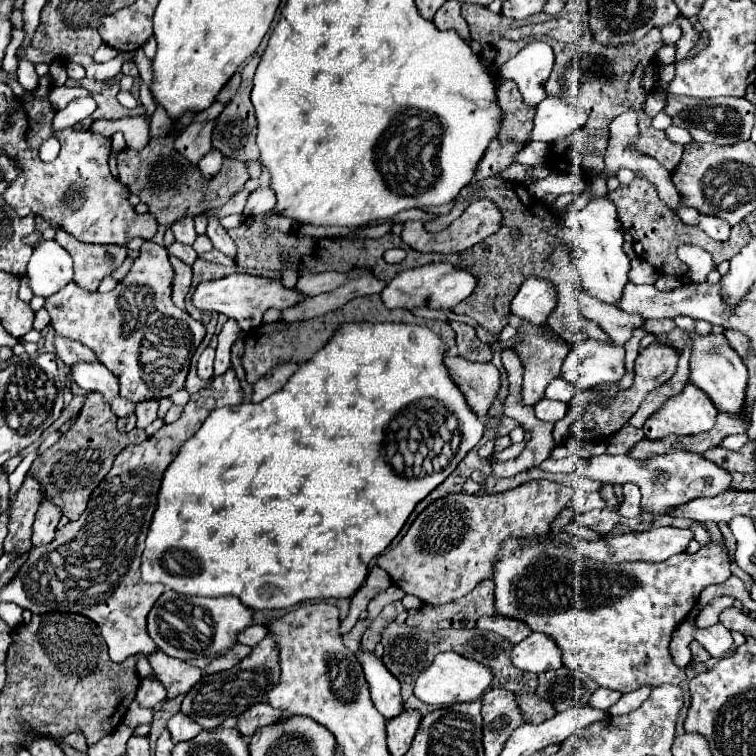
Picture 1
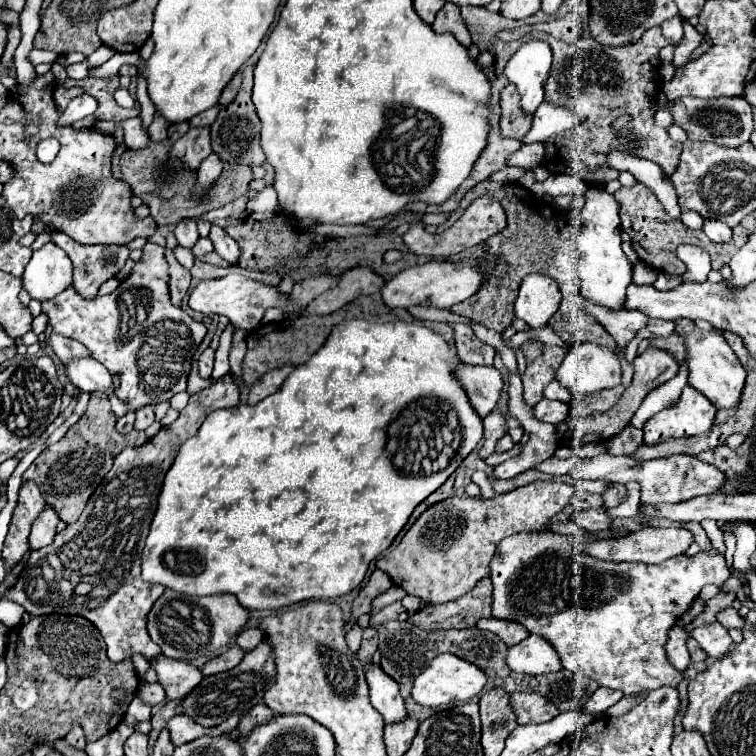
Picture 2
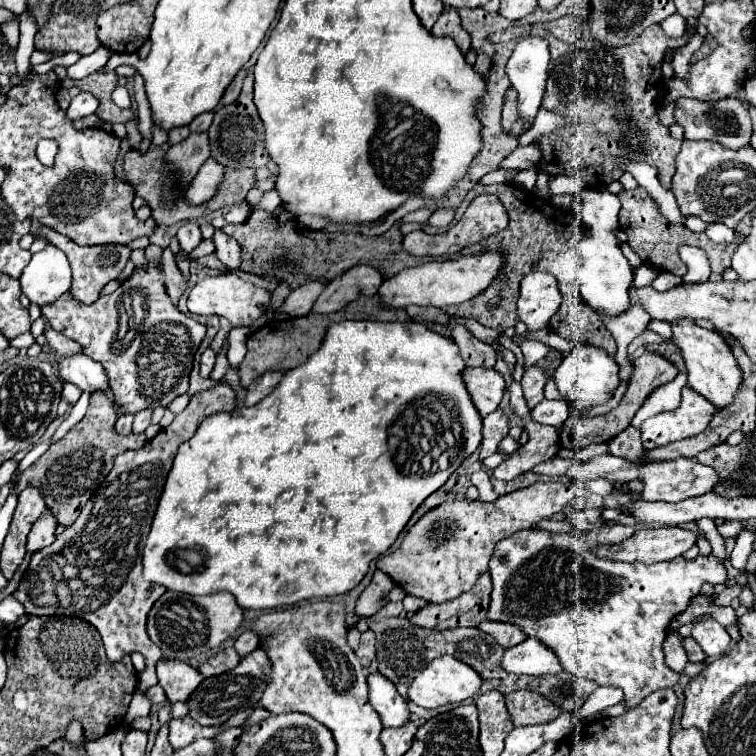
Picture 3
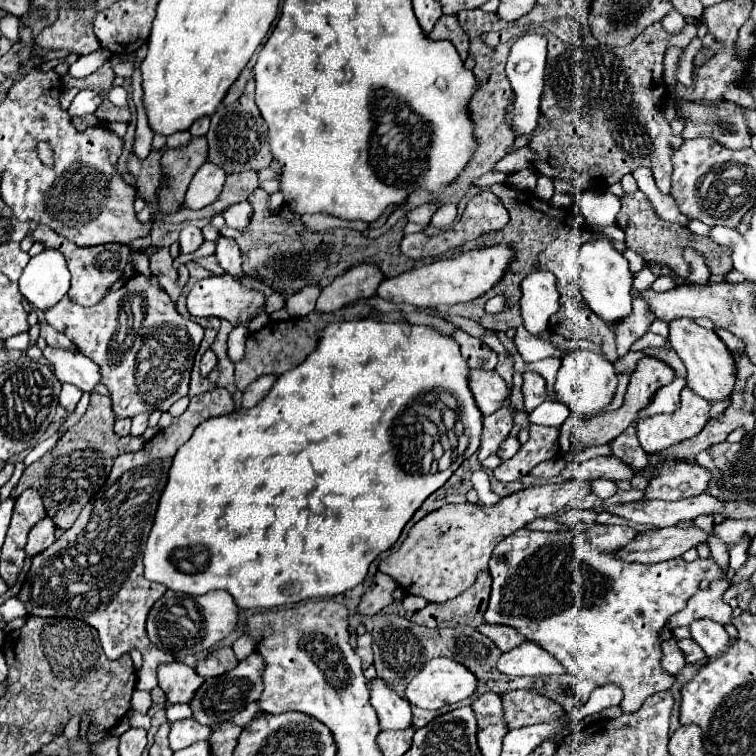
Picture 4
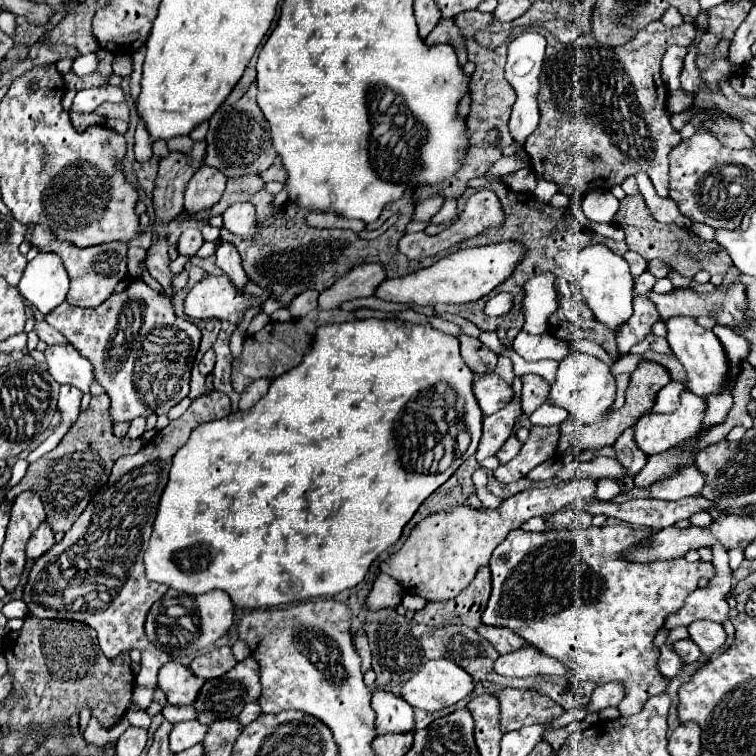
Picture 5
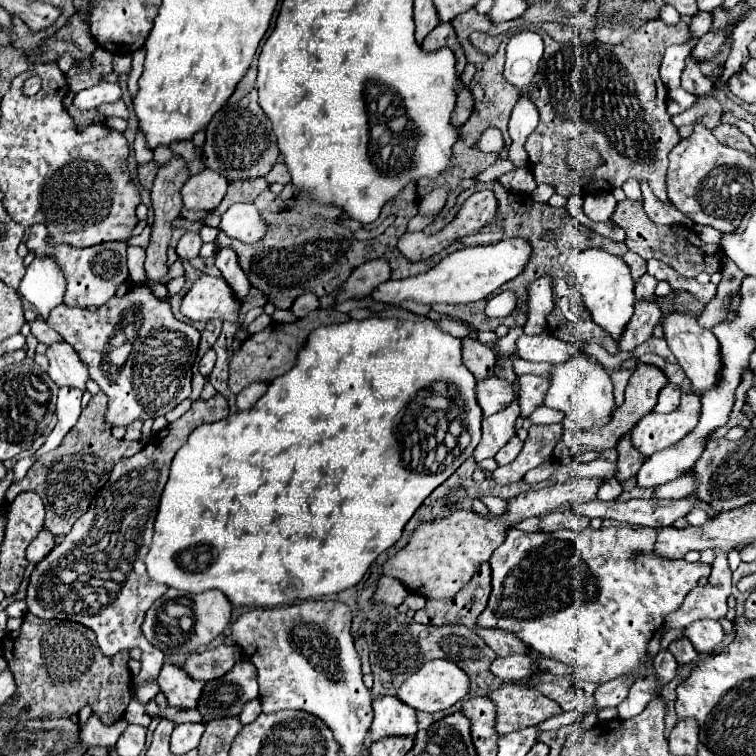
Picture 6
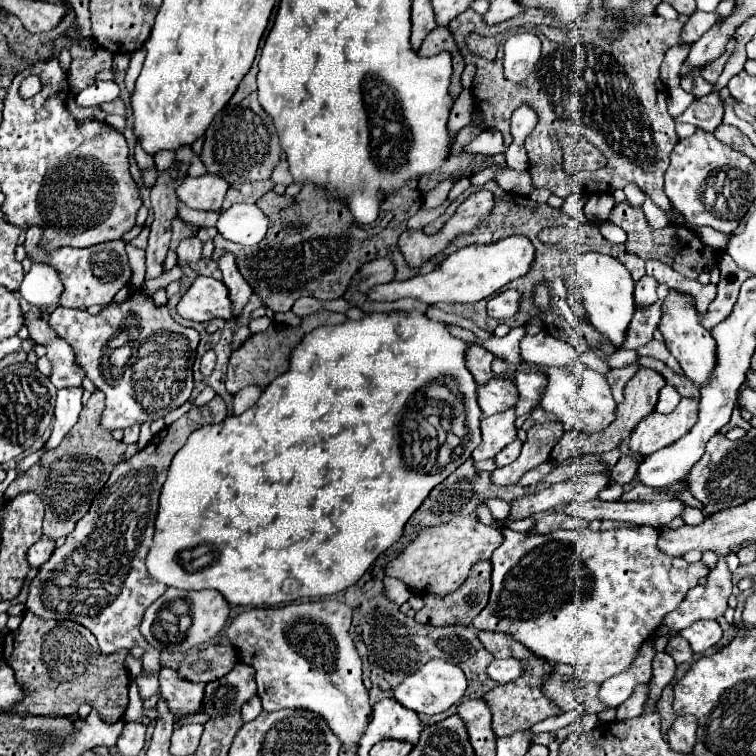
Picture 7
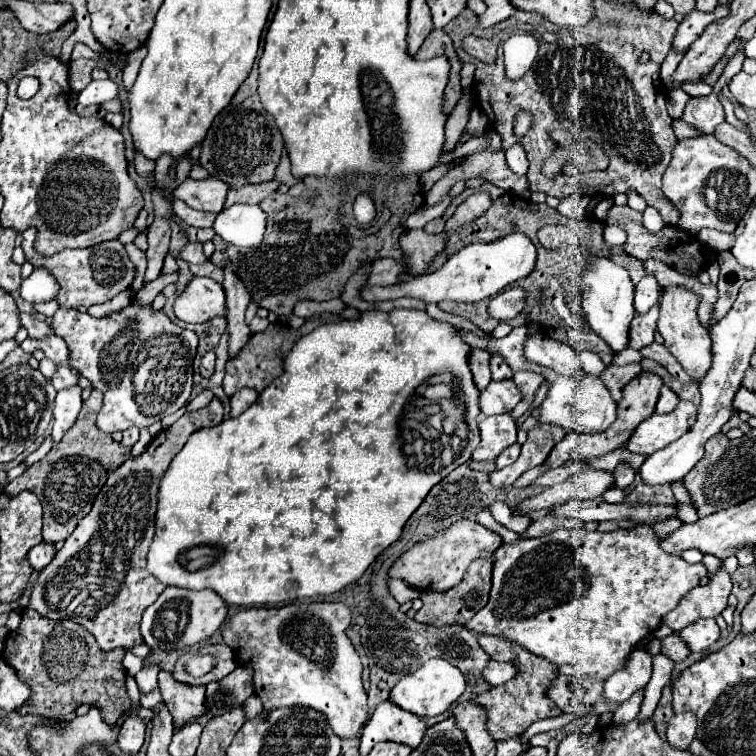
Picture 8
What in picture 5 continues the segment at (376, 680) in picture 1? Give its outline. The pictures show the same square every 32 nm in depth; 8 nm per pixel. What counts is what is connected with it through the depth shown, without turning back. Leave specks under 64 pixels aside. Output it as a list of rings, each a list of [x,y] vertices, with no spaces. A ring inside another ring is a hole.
[[[374,690],[372,708],[376,712],[376,736],[390,732],[414,732],[414,710],[400,696]]]

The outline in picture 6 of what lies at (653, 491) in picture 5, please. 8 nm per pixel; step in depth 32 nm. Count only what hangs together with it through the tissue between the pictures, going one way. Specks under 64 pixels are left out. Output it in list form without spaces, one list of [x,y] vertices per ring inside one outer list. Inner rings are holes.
[[[690,472],[668,482],[668,484],[664,484],[664,486],[660,486],[660,488],[654,488],[658,498],[670,498],[670,496],[684,498],[684,496],[694,494],[694,490],[696,490],[696,478],[692,478]]]

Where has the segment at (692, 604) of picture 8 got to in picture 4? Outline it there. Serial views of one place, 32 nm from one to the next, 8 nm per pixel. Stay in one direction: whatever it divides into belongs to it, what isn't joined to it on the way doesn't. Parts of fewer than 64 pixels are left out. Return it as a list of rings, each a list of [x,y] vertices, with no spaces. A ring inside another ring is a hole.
[[[712,538],[710,550],[712,550],[712,558],[718,566],[728,566],[728,548],[718,538]],[[728,578],[710,582],[710,588],[698,590],[692,598],[688,598],[686,608],[668,618],[666,626],[674,630],[678,626],[690,626],[694,620],[700,618],[708,618],[718,624],[728,624],[732,620],[732,608],[722,600],[722,594],[728,590],[728,586],[730,586]]]

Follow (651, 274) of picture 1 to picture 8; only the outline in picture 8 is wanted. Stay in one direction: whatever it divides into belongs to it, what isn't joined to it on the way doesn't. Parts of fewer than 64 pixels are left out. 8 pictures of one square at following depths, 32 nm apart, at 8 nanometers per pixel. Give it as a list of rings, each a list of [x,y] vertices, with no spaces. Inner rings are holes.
[[[644,276],[638,286],[636,286],[636,298],[634,298],[634,308],[638,314],[648,312],[660,298],[660,286],[654,276]]]

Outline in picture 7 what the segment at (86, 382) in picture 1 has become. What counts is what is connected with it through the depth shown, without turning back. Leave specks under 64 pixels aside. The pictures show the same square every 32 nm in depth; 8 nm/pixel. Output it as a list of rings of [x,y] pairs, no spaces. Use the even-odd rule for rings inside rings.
[[[52,338],[46,346],[46,358],[52,362],[52,384],[60,388],[80,386],[84,372],[72,362],[72,348],[62,338]]]

